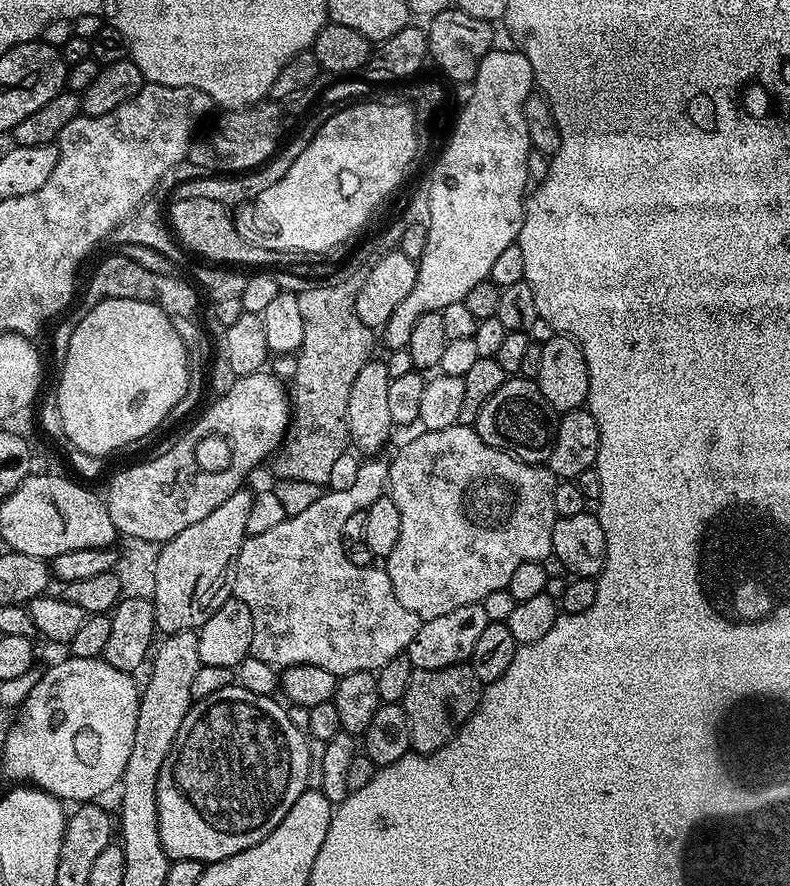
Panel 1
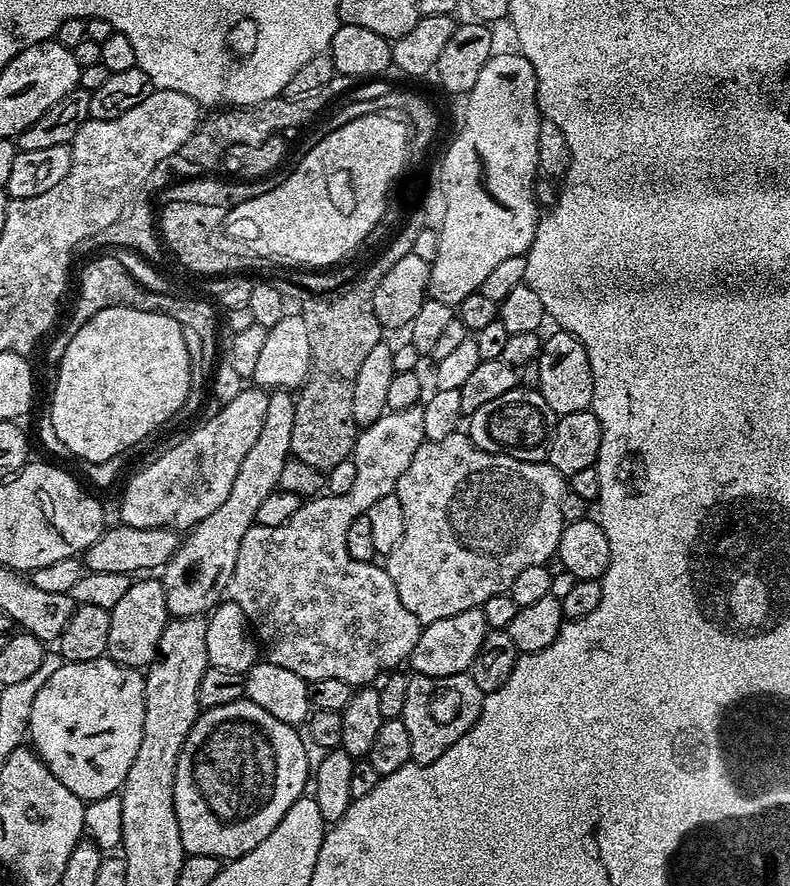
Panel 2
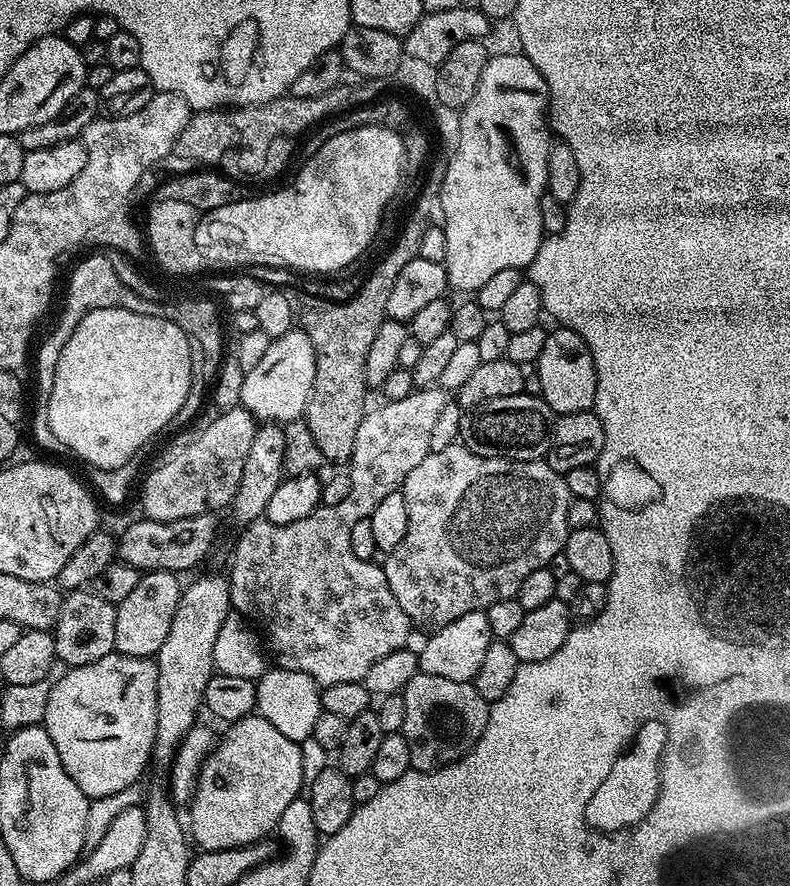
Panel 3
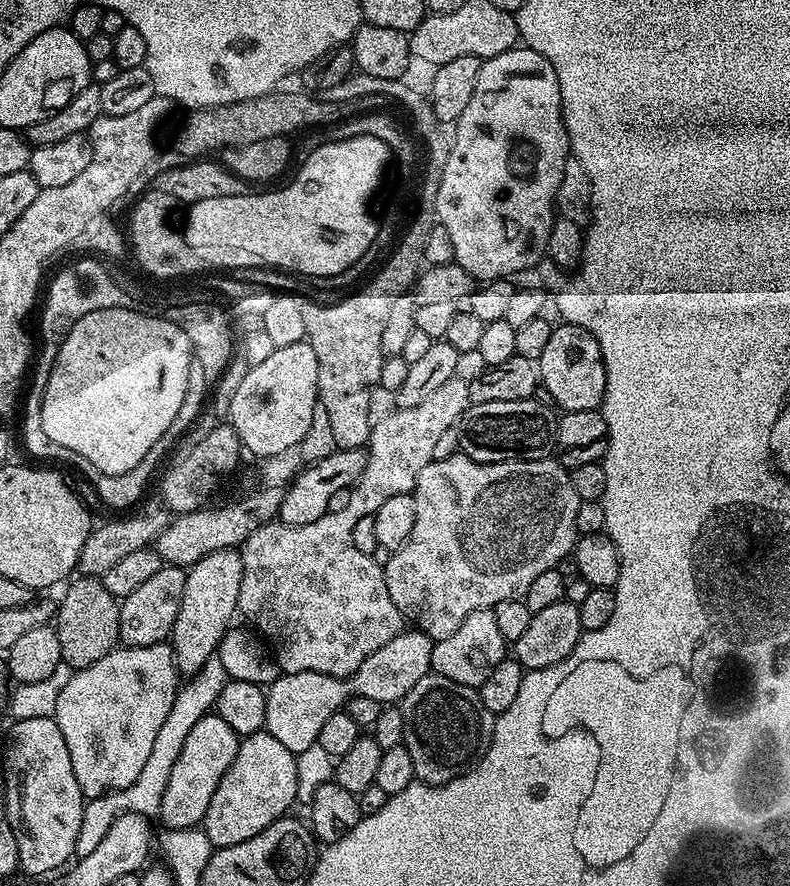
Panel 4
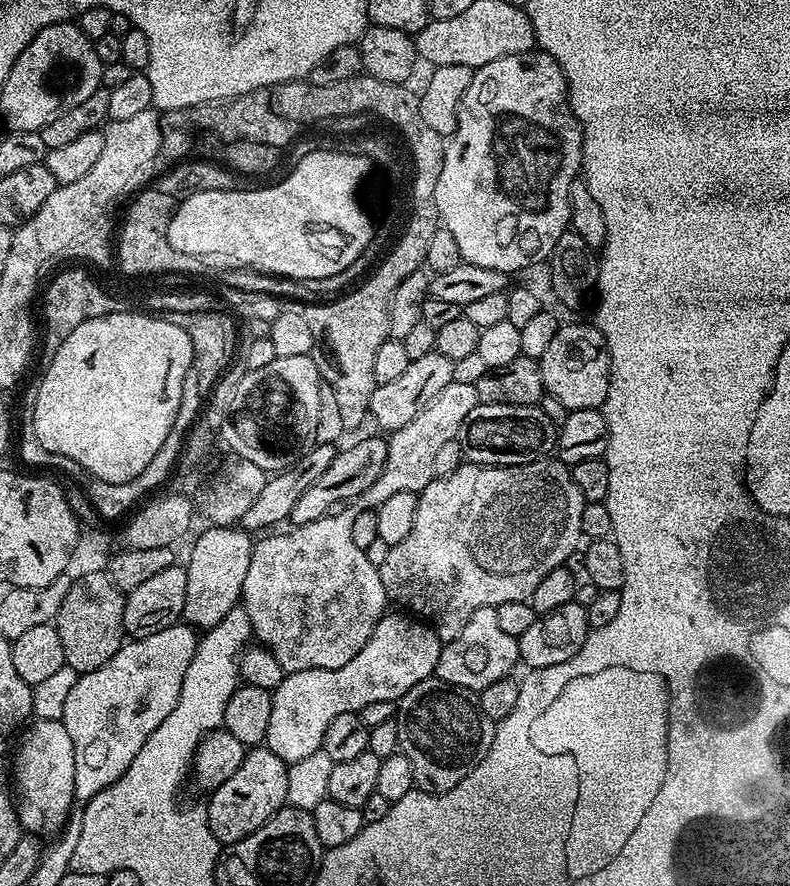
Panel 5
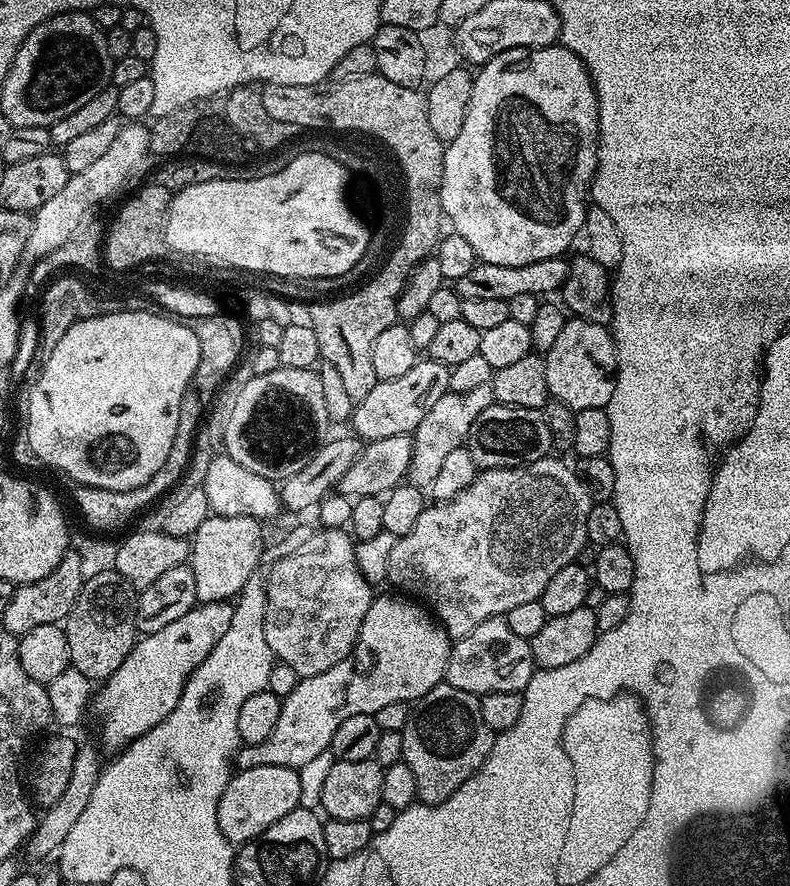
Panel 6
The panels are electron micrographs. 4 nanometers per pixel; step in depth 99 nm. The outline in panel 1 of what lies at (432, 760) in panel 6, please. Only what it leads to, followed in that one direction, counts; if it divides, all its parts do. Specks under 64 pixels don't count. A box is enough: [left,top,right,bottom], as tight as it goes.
[402,667,482,754]

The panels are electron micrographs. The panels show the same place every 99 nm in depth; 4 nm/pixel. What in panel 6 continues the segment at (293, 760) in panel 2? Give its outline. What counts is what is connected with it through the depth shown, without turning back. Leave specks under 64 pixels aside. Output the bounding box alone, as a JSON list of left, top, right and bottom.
[218,765,300,846]

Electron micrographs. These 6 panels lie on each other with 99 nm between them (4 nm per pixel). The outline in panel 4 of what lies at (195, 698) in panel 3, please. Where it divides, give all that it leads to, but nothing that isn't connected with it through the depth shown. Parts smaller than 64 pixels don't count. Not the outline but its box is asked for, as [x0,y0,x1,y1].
[170,548,242,678]

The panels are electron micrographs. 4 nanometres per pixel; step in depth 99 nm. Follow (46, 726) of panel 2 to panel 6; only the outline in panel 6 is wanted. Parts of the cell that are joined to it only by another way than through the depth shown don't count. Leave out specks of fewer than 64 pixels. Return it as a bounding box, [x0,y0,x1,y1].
[90,602,231,750]

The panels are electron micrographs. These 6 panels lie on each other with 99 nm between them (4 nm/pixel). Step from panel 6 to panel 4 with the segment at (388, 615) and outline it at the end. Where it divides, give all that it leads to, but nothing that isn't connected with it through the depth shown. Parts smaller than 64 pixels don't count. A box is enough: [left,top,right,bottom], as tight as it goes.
[270,628,433,753]

